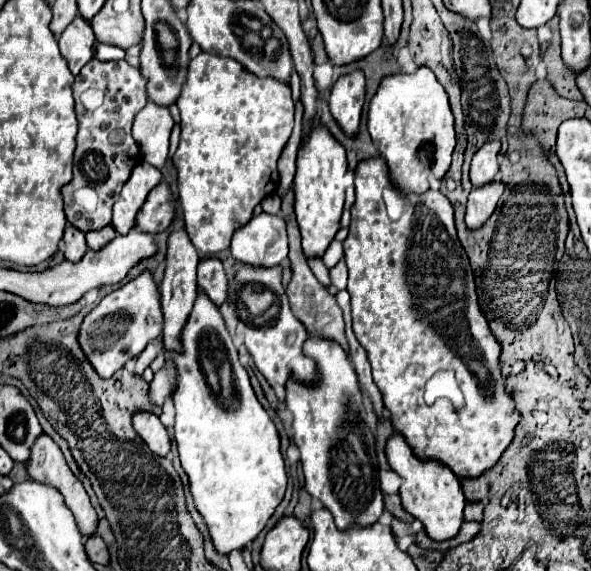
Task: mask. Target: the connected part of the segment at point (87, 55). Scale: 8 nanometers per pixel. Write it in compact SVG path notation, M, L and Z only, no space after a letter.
M75 17L59 37L61 55L67 59L69 71L73 75L77 75L81 67L93 59L93 45L95 35L91 31L91 25L85 19Z

